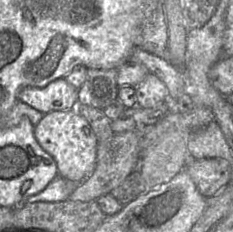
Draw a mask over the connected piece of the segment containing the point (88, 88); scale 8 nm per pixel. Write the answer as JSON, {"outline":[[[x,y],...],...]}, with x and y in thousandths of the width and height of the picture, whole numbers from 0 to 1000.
{"outline":[[[373,297],[373,336],[335,384],[335,448],[442,474],[506,418],[502,297]]]}

